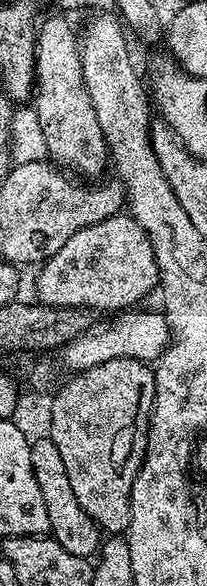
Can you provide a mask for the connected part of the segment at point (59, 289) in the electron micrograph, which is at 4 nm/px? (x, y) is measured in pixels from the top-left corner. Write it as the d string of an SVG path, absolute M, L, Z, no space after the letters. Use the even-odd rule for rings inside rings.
M125 212L99 220L91 228L83 228L83 232L75 232L38 270L41 271L37 274L36 301L43 306L124 312L144 303L141 301L159 286L151 240Z

